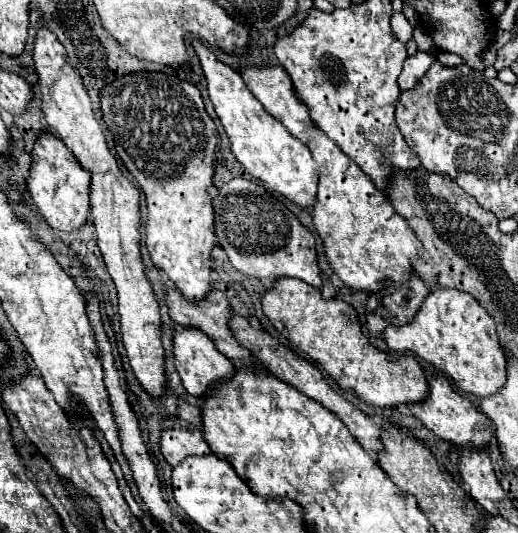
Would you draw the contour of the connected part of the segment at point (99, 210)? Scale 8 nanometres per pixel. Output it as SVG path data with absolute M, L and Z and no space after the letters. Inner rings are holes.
M39 28L33 44L33 64L39 76L41 90L41 112L65 146L75 154L81 166L91 172L91 218L97 230L97 244L101 248L107 272L111 274L119 294L119 316L121 316L121 338L141 386L153 396L163 394L165 366L161 346L161 320L159 304L153 296L151 284L145 276L145 268L139 254L139 192L121 174L121 168L105 144L101 126L91 112L91 100L83 88L79 72L67 62L63 44L55 38L49 28Z

